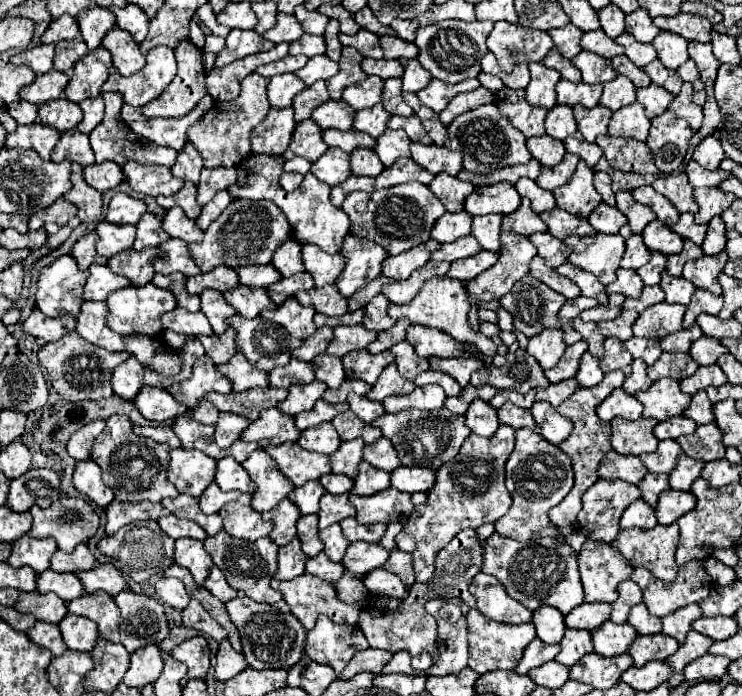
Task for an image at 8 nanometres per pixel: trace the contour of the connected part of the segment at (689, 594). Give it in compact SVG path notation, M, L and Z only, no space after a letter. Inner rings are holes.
M691 560L691 564L679 568L675 580L671 582L663 582L655 578L645 568L635 568L631 580L641 586L645 606L659 618L691 602L699 602L707 598L711 590L711 578L703 568L703 560Z

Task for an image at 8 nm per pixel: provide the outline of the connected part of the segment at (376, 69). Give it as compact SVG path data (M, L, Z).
M363 58L361 68L365 70L365 74L375 74L383 80L387 78L401 78L403 76L403 66L399 60L373 60L373 58Z

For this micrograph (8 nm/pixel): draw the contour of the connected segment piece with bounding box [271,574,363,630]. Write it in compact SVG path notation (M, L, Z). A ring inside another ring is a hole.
M301 574L289 582L281 582L281 580L271 580L271 586L275 590L279 590L283 594L283 600L289 604L291 608L291 614L303 624L305 630L311 630L319 618L319 614L325 614L331 622L335 624L357 624L359 620L359 614L363 612L363 606L359 602L355 604L347 604L347 602L341 602L337 598L337 592L335 592L335 586L325 582L325 580L319 580L311 574Z

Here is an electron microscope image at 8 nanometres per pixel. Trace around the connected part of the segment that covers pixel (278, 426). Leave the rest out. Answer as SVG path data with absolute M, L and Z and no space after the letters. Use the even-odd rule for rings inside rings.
M269 408L263 410L255 422L251 422L251 426L243 432L241 438L259 446L271 446L281 442L297 442L299 436L301 430L295 426L291 414L279 412L277 408Z

